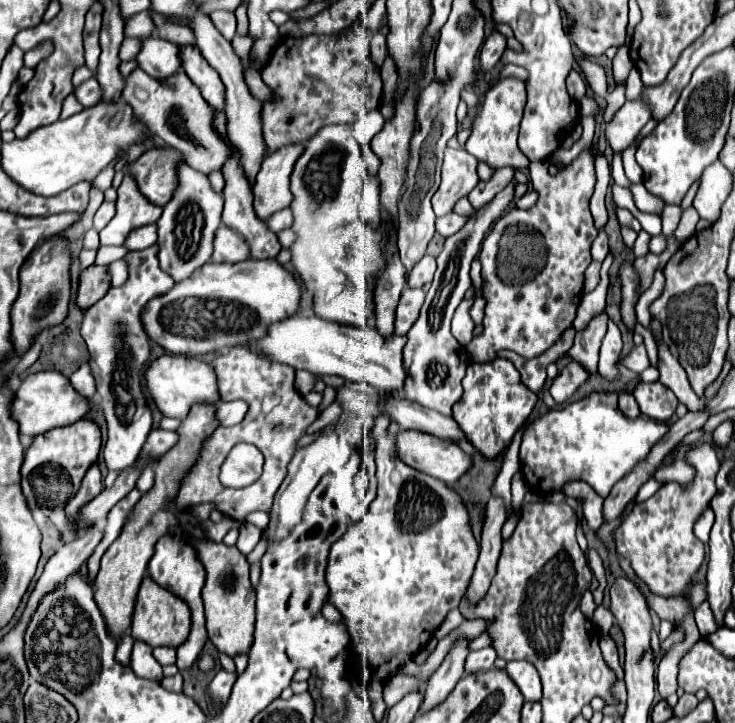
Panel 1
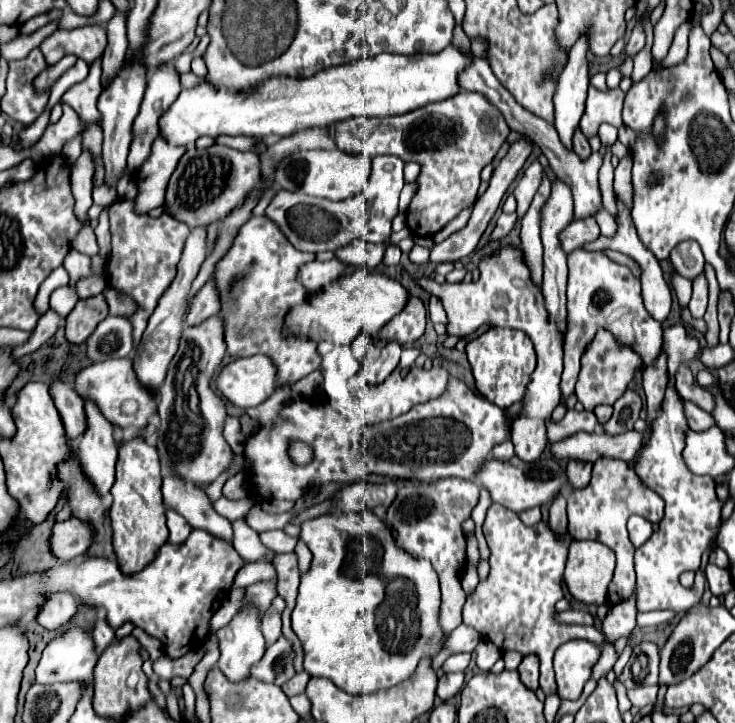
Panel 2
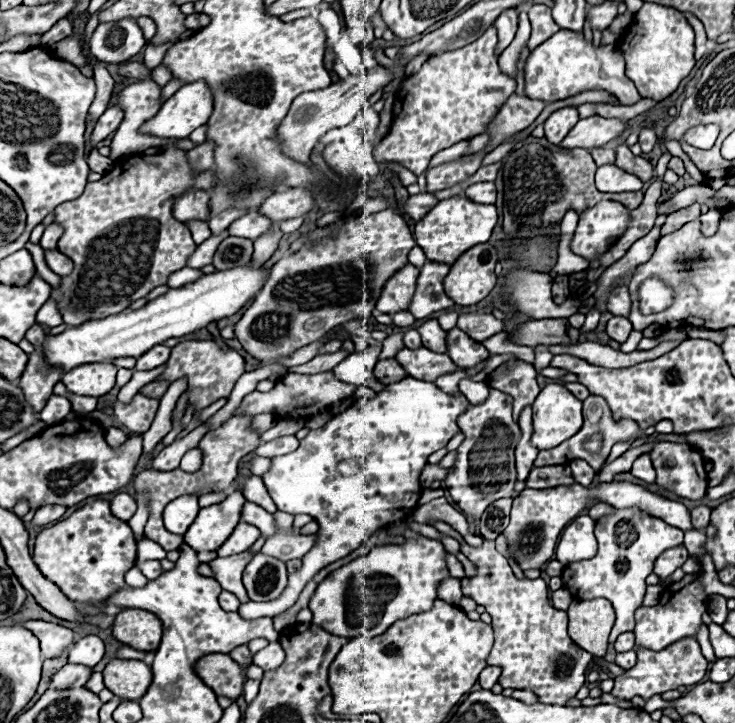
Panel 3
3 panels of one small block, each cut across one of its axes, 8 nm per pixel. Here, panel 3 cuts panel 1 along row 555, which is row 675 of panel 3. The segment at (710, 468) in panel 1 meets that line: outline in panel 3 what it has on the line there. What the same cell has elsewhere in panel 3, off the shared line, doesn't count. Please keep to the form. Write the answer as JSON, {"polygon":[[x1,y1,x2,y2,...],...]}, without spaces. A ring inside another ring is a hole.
{"polygon":[[682,638,682,640,676,641,674,644,660,650,660,652,638,648,636,656,638,656,638,662,630,670,626,670,622,676,614,678,616,686,614,686,612,694,618,696,618,698,630,700,632,696,642,696,644,700,648,700,656,694,676,690,678,686,698,684,704,678,706,670,708,670,708,662,702,656,700,646,694,638]]}

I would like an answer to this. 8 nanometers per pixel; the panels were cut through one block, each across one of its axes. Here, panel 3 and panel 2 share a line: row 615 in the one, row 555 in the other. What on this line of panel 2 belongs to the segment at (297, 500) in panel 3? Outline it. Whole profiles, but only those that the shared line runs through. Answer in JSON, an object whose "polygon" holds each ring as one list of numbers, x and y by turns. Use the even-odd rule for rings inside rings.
{"polygon":[[240,518,236,522,232,522,234,530,236,530,236,540,234,540,234,550,240,554,240,558,248,564,252,562,268,562,272,564,274,558,278,556,278,552,270,550,268,546,264,546,258,538,258,532,254,532,252,528,246,526,246,522]]}

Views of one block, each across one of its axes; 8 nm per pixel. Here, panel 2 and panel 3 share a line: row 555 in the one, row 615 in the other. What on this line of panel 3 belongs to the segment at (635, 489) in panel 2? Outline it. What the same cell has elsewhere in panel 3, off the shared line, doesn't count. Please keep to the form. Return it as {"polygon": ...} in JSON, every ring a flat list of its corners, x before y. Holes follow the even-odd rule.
{"polygon":[[622,508,612,516,600,518,596,522,594,534,598,544,596,556,592,560,568,564,562,572,562,582,564,588,568,588,572,596,580,600,610,600,616,612,616,622,610,632,612,644,620,634,634,628,634,612,642,606,642,598,646,594,646,578,652,574,656,558,660,556,660,552,682,544,684,534,682,530,666,524,656,516,640,512,638,508]]}

